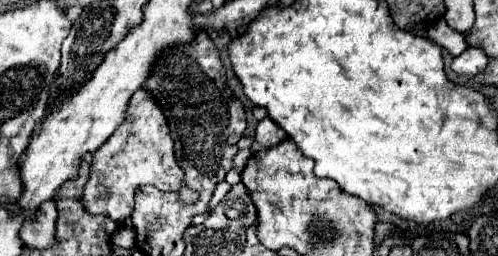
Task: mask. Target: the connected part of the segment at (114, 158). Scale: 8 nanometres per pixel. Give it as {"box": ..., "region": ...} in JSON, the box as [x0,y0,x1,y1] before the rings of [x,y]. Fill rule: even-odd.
{"box":[83,90,199,224],"region":[[[137,90],[127,104],[125,120],[117,128],[117,134],[93,154],[91,174],[83,188],[83,206],[89,214],[103,214],[115,224],[125,224],[133,212],[135,188],[141,184],[153,184],[163,192],[175,192],[185,206],[199,200],[199,192],[185,186],[183,170],[175,162],[173,140],[165,116],[161,116],[161,108],[157,108],[157,102],[153,102],[149,94]]]}

